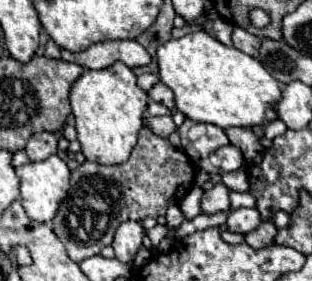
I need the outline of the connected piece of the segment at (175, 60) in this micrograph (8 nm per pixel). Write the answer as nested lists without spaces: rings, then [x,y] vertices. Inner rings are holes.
[[[206,31],[170,39],[158,47],[160,81],[176,95],[176,109],[192,121],[226,127],[262,125],[264,113],[280,99],[278,81],[254,57],[226,47]]]

